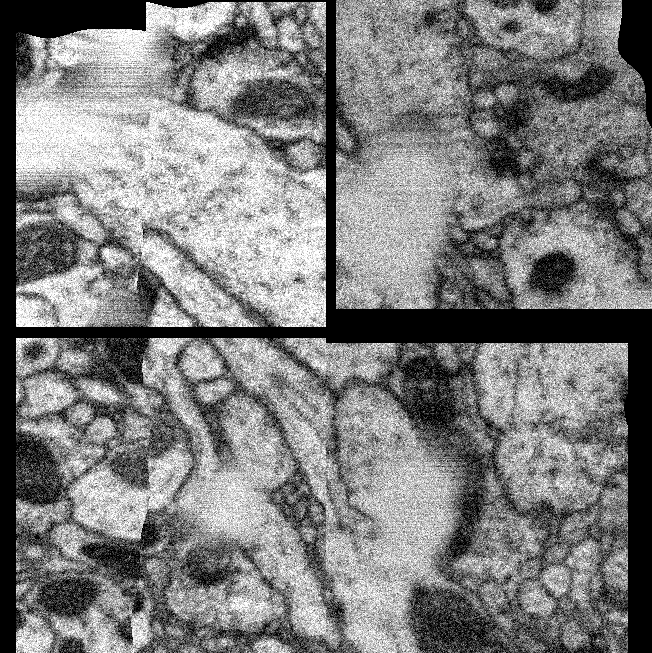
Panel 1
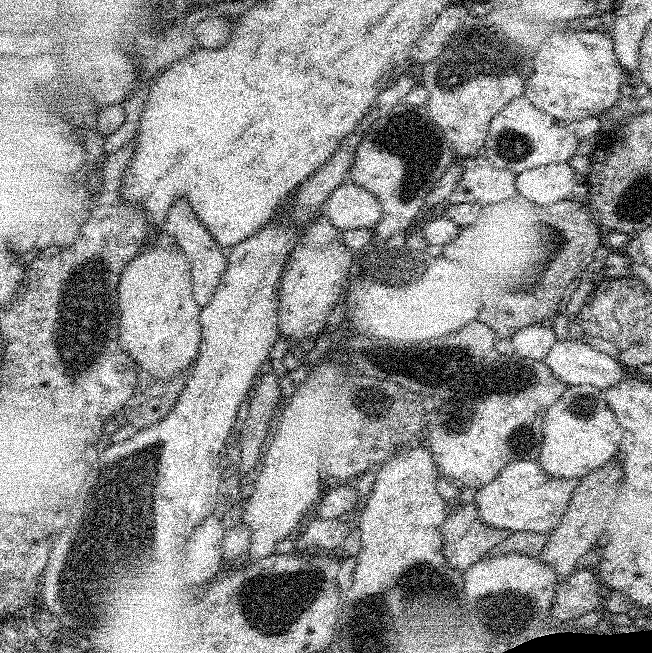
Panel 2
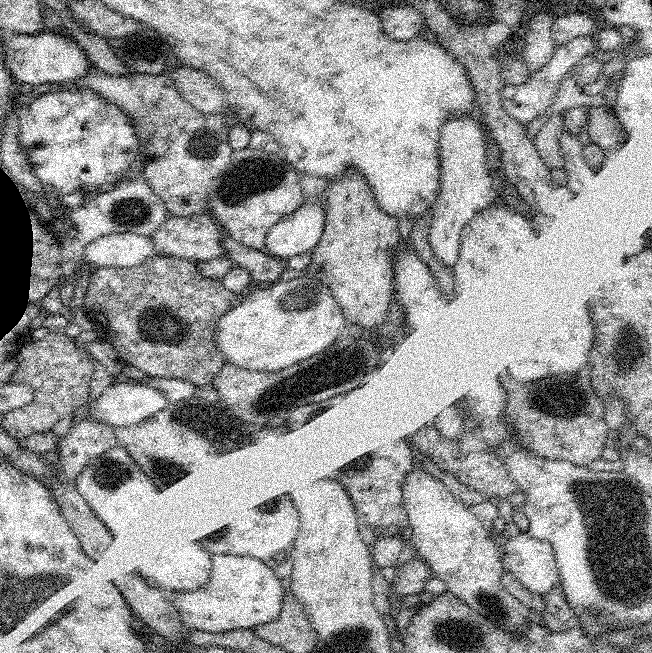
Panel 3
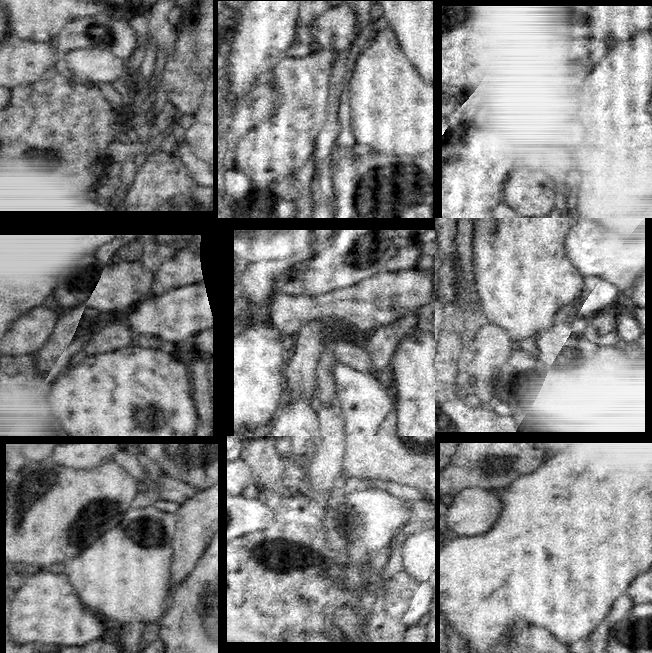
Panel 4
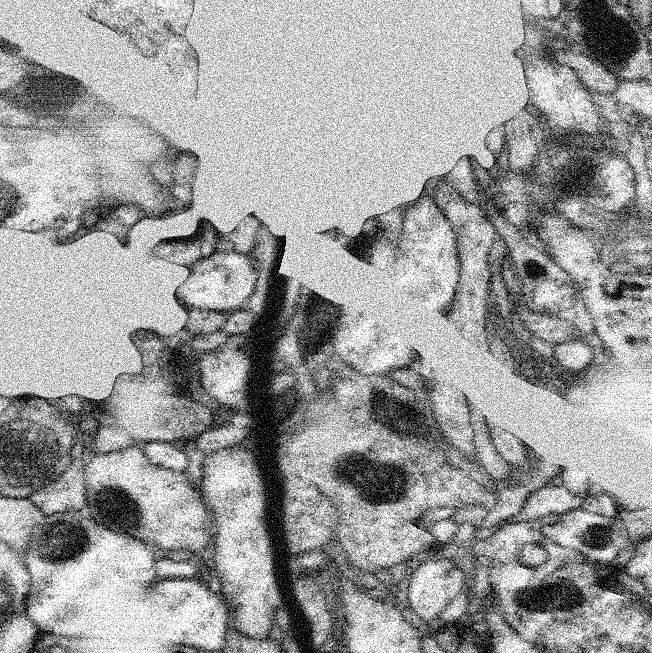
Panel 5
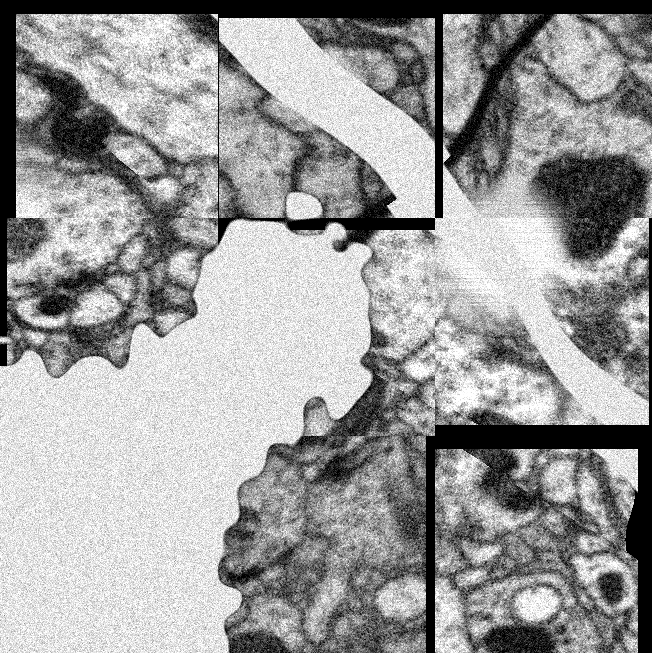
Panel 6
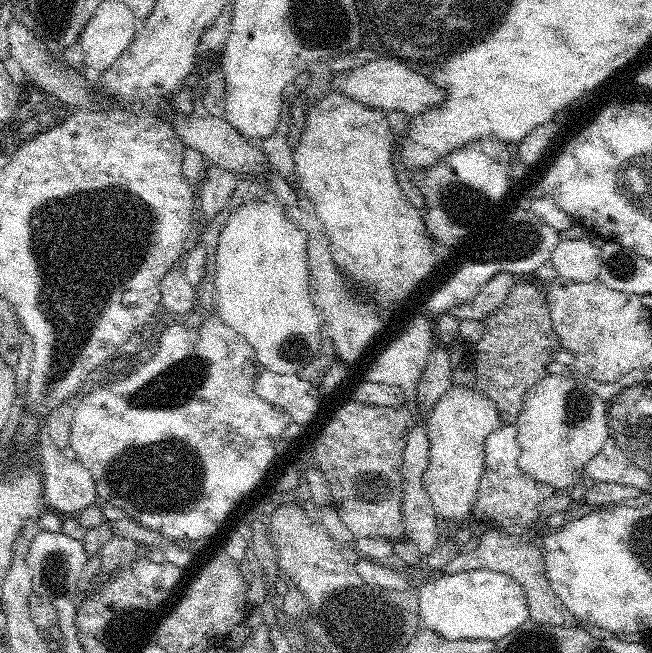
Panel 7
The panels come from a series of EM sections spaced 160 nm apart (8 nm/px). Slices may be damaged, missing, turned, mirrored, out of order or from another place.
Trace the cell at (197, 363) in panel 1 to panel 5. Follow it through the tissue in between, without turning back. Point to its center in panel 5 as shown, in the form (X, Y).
(224, 283)

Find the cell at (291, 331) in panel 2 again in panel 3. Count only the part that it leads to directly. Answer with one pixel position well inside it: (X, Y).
(355, 253)

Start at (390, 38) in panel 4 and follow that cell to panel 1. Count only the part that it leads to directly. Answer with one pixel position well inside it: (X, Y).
(384, 459)

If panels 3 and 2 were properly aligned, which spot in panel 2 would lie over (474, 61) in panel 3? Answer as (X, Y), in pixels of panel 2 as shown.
(151, 80)

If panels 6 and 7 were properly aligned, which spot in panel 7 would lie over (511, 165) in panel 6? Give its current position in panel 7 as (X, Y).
(170, 205)

